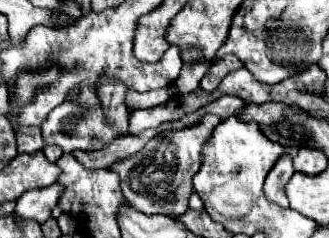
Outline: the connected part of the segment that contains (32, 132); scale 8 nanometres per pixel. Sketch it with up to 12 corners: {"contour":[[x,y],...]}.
{"contour":[[37,126],[17,128],[17,150],[39,152],[45,146]]}

